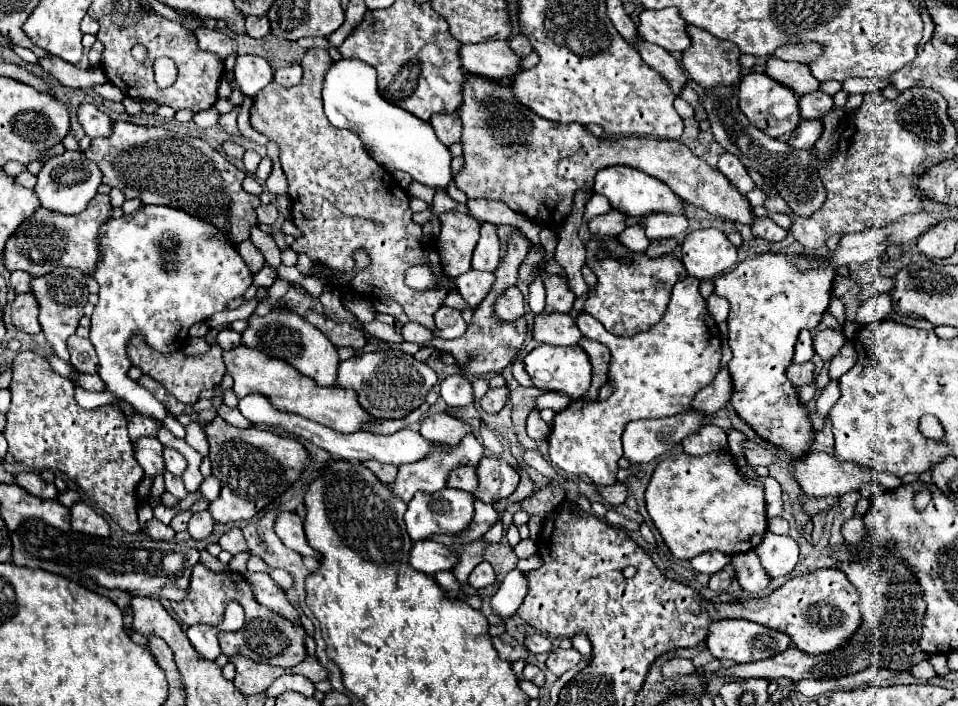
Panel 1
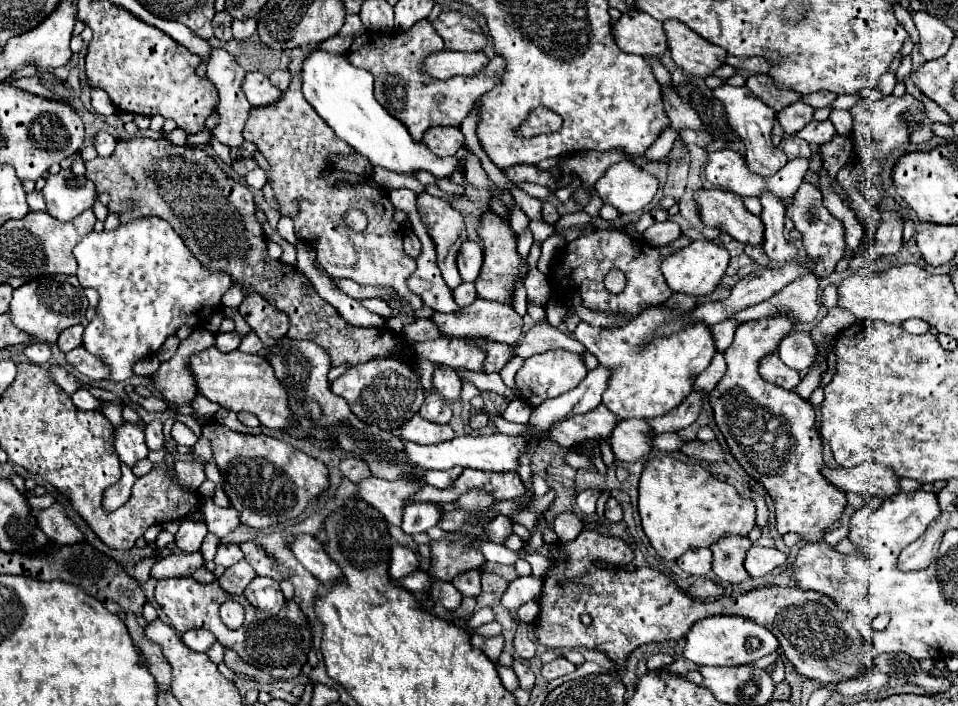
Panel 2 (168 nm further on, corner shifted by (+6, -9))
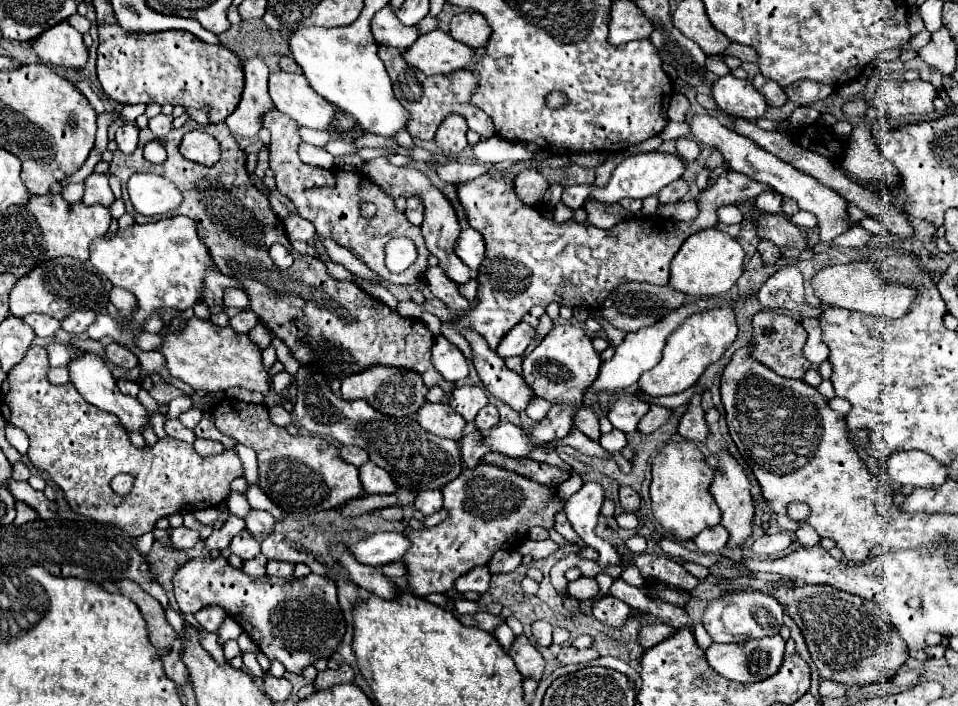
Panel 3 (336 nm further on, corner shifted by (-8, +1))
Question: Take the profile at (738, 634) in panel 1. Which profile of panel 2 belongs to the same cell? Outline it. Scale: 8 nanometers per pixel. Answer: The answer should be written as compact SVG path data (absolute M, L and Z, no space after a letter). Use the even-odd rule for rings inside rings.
M710 616L698 620L688 630L688 646L684 646L684 656L698 666L738 666L752 664L774 650L778 650L778 640L770 630L762 628L754 620L744 616Z

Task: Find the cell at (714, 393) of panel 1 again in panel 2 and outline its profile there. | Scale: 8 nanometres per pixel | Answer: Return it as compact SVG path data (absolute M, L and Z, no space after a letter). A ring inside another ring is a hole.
M692 392L686 400L682 400L682 404L678 408L672 408L670 412L656 416L656 418L648 418L648 426L652 428L652 434L664 434L664 432L676 432L682 430L686 426L690 426L702 408L704 402L704 394L700 392Z

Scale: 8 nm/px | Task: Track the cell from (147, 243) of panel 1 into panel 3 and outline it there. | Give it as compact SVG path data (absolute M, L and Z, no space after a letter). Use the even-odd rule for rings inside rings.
M186 216L164 218L150 224L132 224L124 230L118 230L116 236L96 238L90 246L90 262L114 286L134 294L136 308L130 316L120 314L118 320L112 316L98 316L86 334L94 340L112 338L114 342L130 348L136 346L136 338L142 334L148 318L162 318L166 308L184 312L200 302L204 294L206 272L216 270L208 248L196 234L196 222Z

